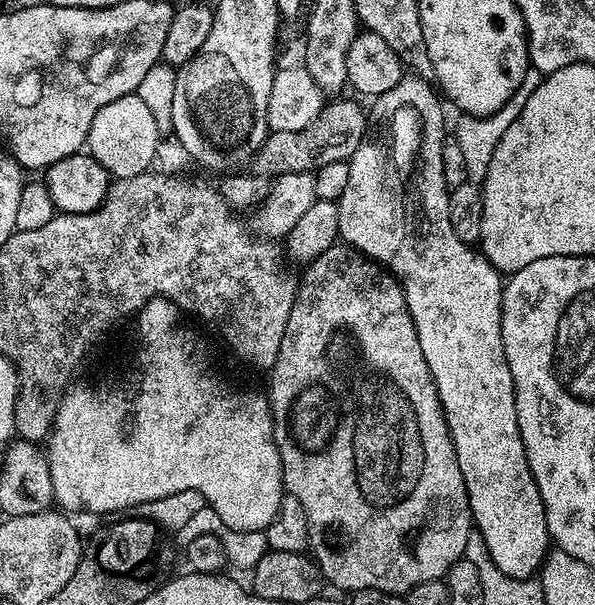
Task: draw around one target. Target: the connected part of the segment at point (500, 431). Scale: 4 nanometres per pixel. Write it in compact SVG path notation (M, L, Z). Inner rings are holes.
M413 74L403 75L400 82L388 94L377 97L373 101L374 109L368 112L368 131L365 140L360 142L356 154L352 154L348 161L348 186L344 186L344 194L338 202L340 210L339 237L351 248L369 256L371 260L382 265L391 276L398 279L404 290L404 298L408 302L408 314L412 314L412 322L416 326L416 338L420 338L420 350L424 350L424 362L428 362L428 370L432 370L432 378L436 382L436 390L440 398L442 416L452 438L452 446L456 452L456 462L464 480L468 502L470 503L470 518L473 527L483 536L485 546L492 561L504 574L518 580L531 579L542 567L551 545L548 522L544 514L544 502L540 498L540 490L532 478L532 470L528 466L528 458L524 450L524 442L520 438L520 426L516 418L516 390L512 382L512 370L508 370L508 358L504 358L504 338L502 337L502 289L504 287L503 273L497 272L488 258L482 255L477 247L465 244L452 230L452 218L448 214L448 198L450 189L444 182L444 158L442 157L442 143L448 139L448 120L442 113L443 101L435 87L427 80Z

